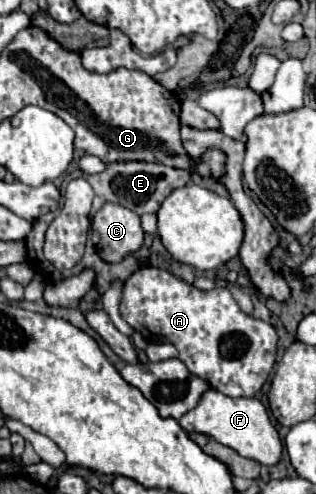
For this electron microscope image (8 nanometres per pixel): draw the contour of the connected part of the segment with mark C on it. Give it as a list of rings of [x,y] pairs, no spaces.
[[[105,203],[93,217],[91,239],[97,255],[107,263],[119,263],[125,255],[137,253],[143,247],[143,237],[139,215],[121,205]]]

